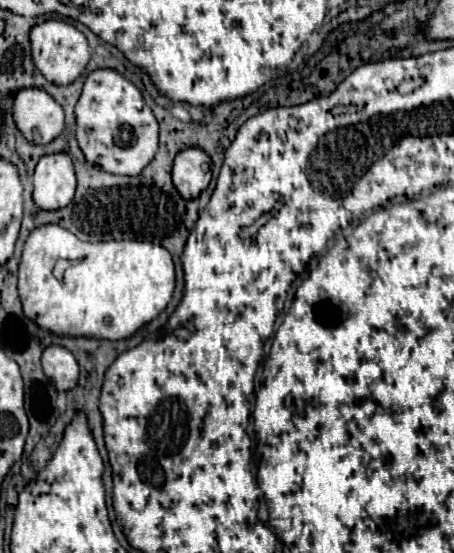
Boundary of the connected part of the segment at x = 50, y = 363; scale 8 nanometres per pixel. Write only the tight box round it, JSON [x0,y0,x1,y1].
[42,346,78,390]

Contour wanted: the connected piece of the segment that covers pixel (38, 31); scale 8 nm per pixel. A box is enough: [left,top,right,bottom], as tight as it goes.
[30,20,90,84]

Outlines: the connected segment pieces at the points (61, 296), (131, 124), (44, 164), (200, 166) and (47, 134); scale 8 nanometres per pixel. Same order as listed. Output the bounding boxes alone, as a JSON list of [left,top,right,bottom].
[[18,224,176,338],[76,68,158,176],[34,152,76,210],[172,148,210,198],[14,88,64,144]]

